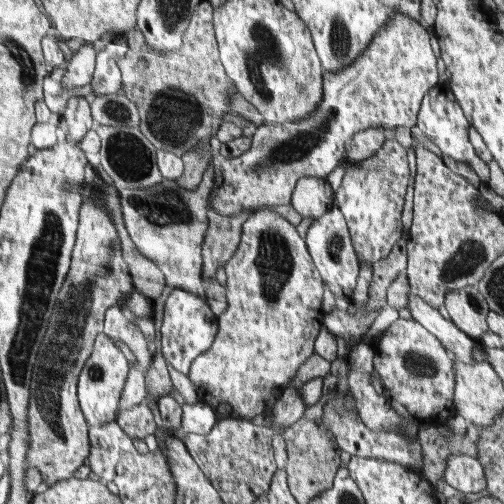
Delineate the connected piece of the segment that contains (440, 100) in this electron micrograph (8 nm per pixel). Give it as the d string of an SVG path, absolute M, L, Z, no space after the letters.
M438 84L438 86L427 92L419 111L417 126L426 134L428 140L432 140L432 144L436 144L436 146L440 148L441 152L448 154L448 156L454 158L456 162L462 162L462 164L474 168L474 172L476 172L478 178L486 183L490 176L488 163L478 157L474 145L470 143L468 130L471 124L464 117L461 106L458 104L454 93L448 85Z

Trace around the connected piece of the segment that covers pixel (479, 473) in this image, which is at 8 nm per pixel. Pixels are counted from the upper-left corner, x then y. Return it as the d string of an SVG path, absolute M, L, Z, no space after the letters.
M449 454L445 459L444 482L468 494L476 494L487 486L484 469L476 457L466 454Z

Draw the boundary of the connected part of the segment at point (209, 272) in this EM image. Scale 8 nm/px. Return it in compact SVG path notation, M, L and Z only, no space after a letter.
M211 195L208 200L208 232L203 244L203 281L216 278L216 269L225 267L238 250L243 224L248 216L266 207L260 206L257 209L248 209L248 212L224 216L210 205Z

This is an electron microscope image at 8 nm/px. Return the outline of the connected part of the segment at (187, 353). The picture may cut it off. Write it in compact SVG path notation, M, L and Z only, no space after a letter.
M182 289L168 290L164 300L164 318L160 324L160 350L158 353L174 370L188 375L190 362L208 351L219 331L219 318L206 304L206 298Z

